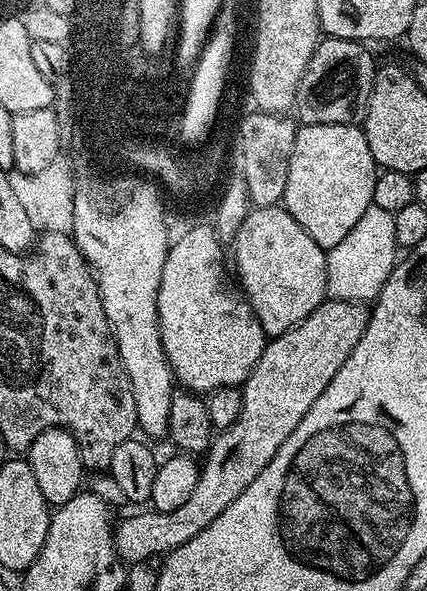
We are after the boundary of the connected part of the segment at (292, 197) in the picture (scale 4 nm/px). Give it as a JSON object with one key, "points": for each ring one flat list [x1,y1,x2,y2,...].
{"points":[[302,125,295,136,295,148,287,168,283,205,299,228,328,252,347,237,359,216,373,205,378,173,377,161,371,156,371,148,360,125]]}

